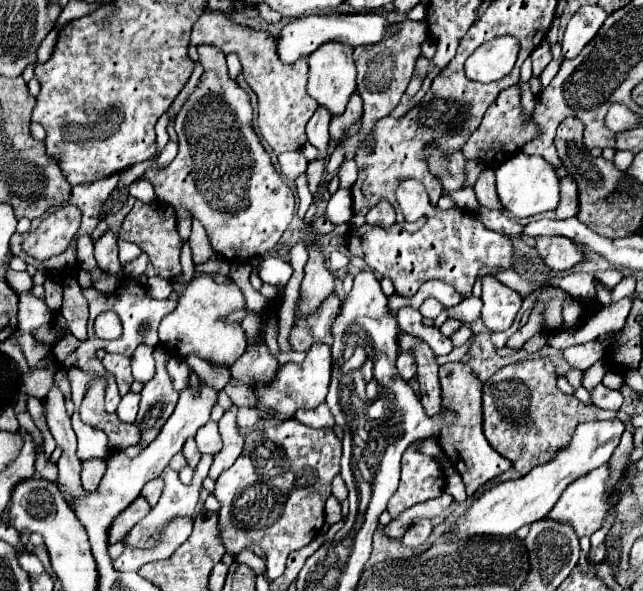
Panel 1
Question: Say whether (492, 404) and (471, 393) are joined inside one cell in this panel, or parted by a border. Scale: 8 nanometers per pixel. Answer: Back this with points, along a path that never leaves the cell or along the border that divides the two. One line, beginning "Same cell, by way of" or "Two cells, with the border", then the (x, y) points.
Two cells, with the border (483, 382), (482, 409), (484, 435), (488, 443), (502, 457), (511, 461), (512, 467)

